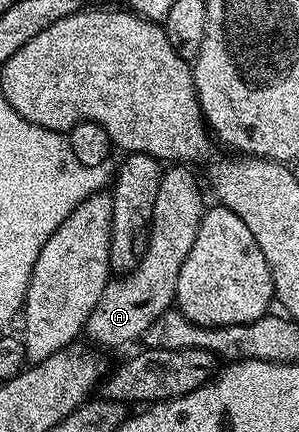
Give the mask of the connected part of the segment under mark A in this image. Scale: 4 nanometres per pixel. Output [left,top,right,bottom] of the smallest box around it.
[87,165,206,348]

